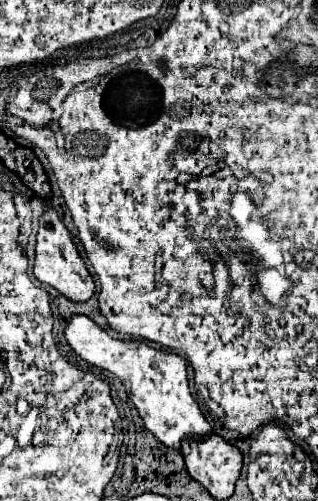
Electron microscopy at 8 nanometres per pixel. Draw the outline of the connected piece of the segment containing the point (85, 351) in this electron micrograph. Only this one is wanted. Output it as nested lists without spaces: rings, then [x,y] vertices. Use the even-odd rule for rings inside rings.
[[[75,315],[69,321],[65,335],[81,359],[99,369],[111,371],[123,381],[129,399],[143,417],[147,431],[151,431],[163,445],[181,451],[183,439],[205,439],[211,433],[209,421],[203,417],[197,401],[189,391],[187,365],[181,355],[153,349],[141,341],[115,339],[85,315]]]

